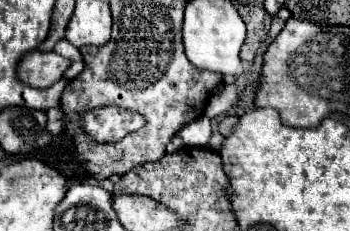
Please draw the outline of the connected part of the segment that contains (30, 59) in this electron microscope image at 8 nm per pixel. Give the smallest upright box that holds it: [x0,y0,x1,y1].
[16,51,70,89]

